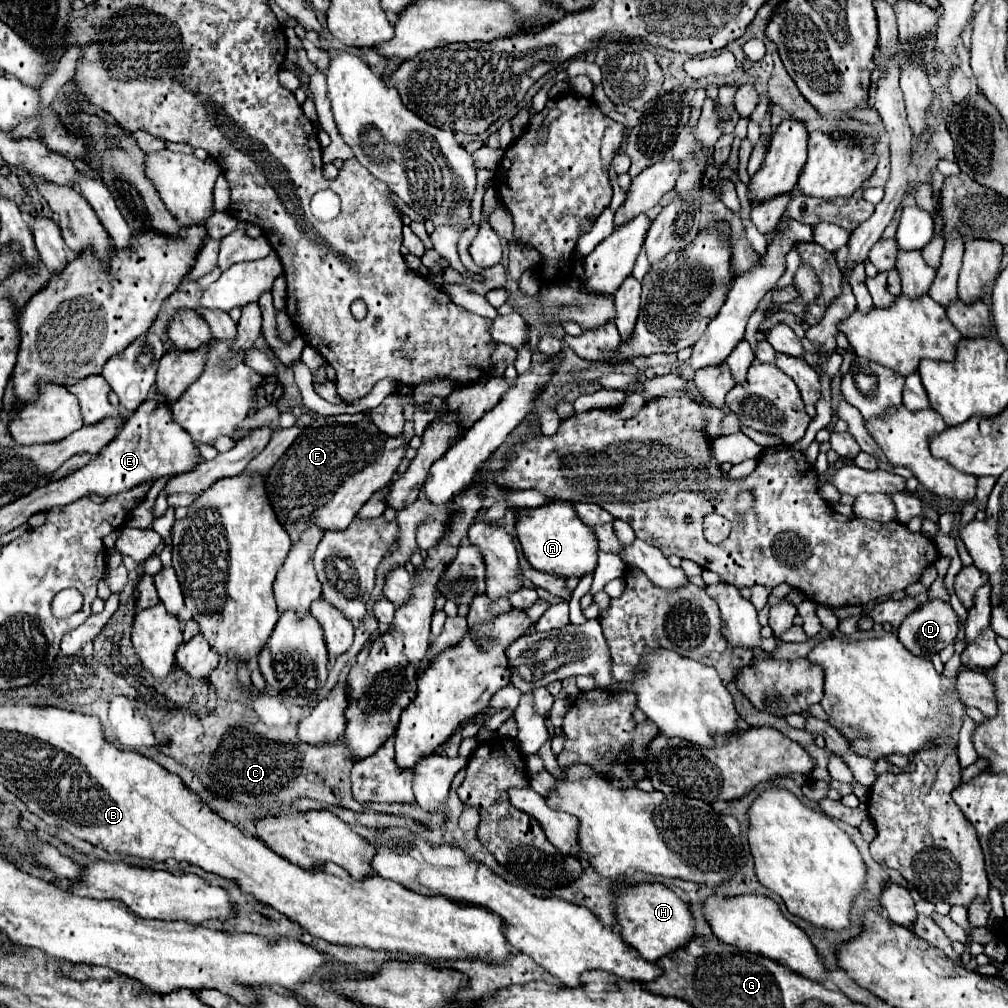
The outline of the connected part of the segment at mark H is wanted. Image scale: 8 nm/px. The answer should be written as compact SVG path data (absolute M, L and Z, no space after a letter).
M639 884L619 894L615 900L615 914L623 928L623 940L649 962L657 962L695 938L695 918L689 906L663 884Z

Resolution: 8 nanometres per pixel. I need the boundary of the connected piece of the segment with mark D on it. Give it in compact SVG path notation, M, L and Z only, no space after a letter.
M931 600L915 612L907 614L899 626L897 636L911 654L927 660L951 644L957 632L957 614L953 612L951 604Z

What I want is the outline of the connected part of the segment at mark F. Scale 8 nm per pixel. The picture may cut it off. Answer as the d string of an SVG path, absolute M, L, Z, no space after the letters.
M365 420L357 424L327 424L319 428L305 428L265 478L265 492L269 496L279 524L285 526L293 542L311 526L319 526L323 532L347 528L353 522L357 510L377 490L381 490L393 480L393 474L401 458L405 456L405 448L407 446L403 436L391 438L379 432L379 428L375 428L373 422Z

